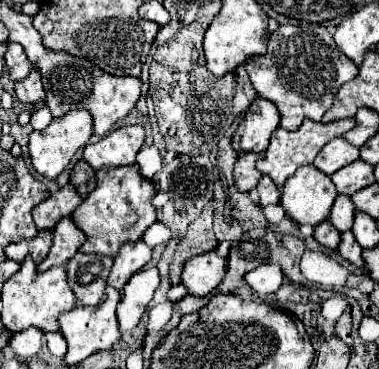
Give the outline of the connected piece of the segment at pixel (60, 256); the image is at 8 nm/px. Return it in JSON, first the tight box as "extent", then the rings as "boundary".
{"extent":[38,217,86,273],"boundary":[[[64,217],[64,221],[60,221],[56,225],[56,229],[52,231],[54,235],[54,243],[52,249],[48,253],[48,257],[38,265],[38,273],[54,267],[54,265],[64,265],[68,259],[74,257],[74,253],[78,251],[78,247],[86,241],[84,233],[72,223],[70,217]]]}

